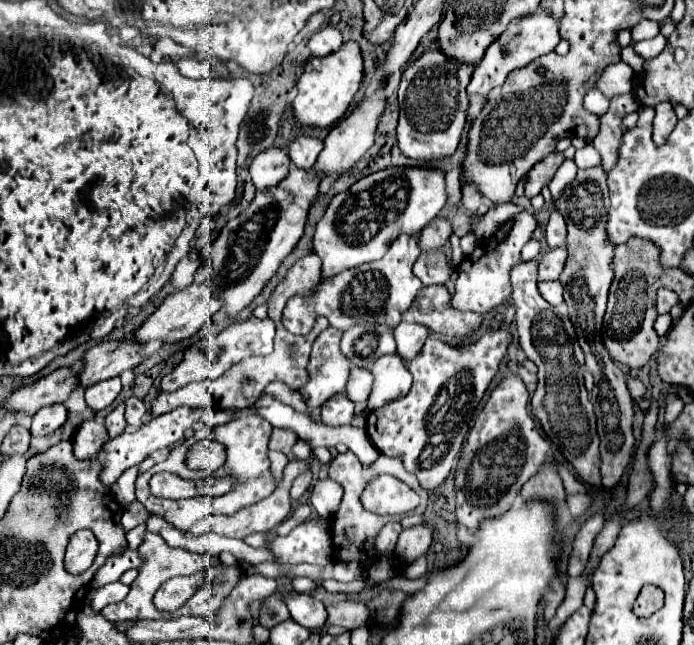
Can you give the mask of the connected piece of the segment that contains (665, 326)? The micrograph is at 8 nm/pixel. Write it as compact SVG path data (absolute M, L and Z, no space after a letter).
M664 314L664 316L658 316L658 318L656 318L656 322L654 322L654 330L659 337L666 336L671 326L672 318L670 318L668 314Z

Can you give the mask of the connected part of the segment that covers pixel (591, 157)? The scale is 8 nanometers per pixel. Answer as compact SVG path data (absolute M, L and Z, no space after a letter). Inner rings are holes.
M592 144L584 146L582 150L576 150L576 156L574 156L574 162L578 168L594 168L602 162L600 154L596 152L596 148Z

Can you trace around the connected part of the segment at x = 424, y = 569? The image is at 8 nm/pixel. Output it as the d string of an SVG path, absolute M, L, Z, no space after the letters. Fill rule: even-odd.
M420 557L418 560L406 566L405 575L410 579L416 579L425 575L428 572L428 563L425 557Z

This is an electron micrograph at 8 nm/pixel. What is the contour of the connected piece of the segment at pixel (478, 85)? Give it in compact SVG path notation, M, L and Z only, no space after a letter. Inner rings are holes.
M538 10L532 16L526 16L524 20L516 20L516 24L508 26L508 32L504 32L496 42L490 44L488 52L484 54L482 62L476 64L472 80L468 84L468 94L478 94L478 96L488 96L490 90L500 88L506 80L506 76L516 70L516 68L524 68L526 64L530 64L532 60L536 60L542 54L548 54L556 48L556 44L560 42L558 36L558 26L552 18L552 14L548 10Z

